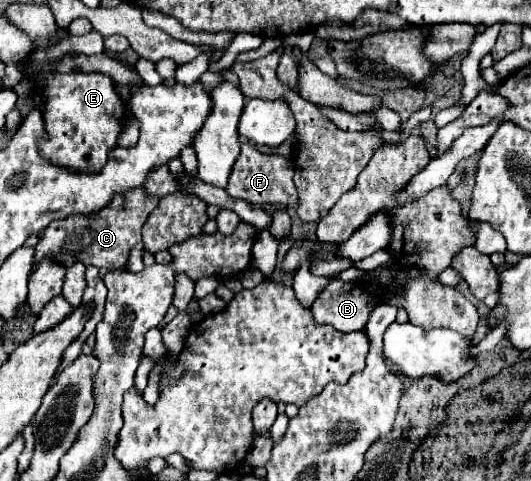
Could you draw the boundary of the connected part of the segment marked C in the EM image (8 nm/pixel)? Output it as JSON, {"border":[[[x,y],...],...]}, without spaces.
{"border":[[[158,165],[156,169],[152,169],[152,173],[148,173],[146,181],[142,187],[124,191],[120,195],[116,195],[110,205],[106,205],[104,209],[100,209],[98,213],[92,215],[68,215],[66,219],[58,219],[52,221],[44,233],[40,243],[36,245],[36,263],[40,263],[42,257],[50,255],[54,261],[70,267],[76,261],[82,261],[84,265],[94,265],[98,269],[122,269],[128,261],[128,249],[132,249],[132,245],[140,243],[140,229],[144,225],[144,221],[148,219],[150,211],[158,205],[160,197],[168,195],[176,191],[176,181],[172,177],[172,173],[168,171],[166,165]]]}

